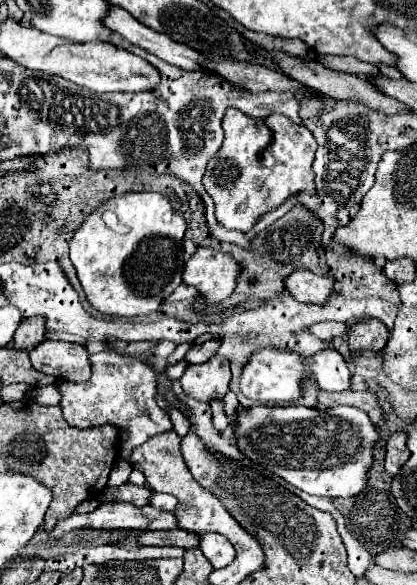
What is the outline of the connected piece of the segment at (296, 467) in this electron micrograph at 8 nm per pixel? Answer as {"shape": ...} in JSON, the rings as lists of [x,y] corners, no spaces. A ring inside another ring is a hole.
{"shape":[[[254,406],[236,414],[234,438],[238,450],[246,458],[292,486],[314,496],[348,498],[360,494],[366,484],[366,472],[372,462],[372,448],[378,440],[378,432],[366,414],[352,406]]]}

